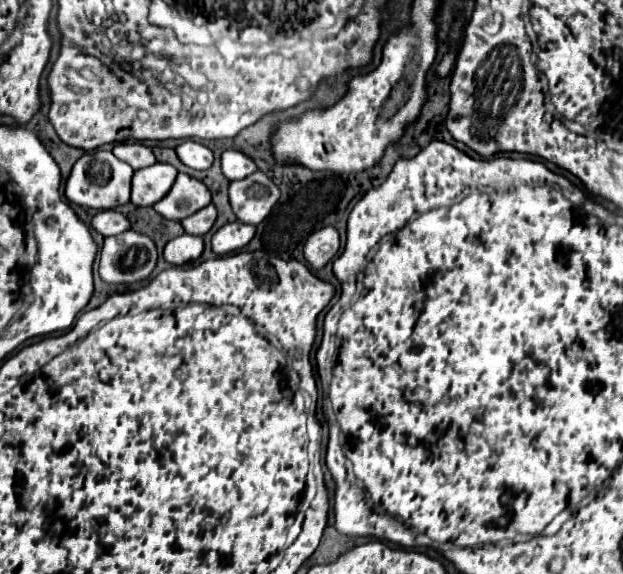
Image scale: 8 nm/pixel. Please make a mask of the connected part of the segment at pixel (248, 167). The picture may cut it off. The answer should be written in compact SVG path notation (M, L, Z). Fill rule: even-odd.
M227 150L227 152L223 152L223 156L221 156L221 168L223 168L223 174L229 180L243 180L249 174L257 172L257 164L247 154L243 154L239 150Z

